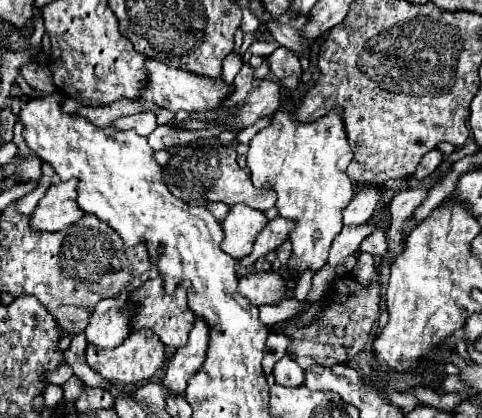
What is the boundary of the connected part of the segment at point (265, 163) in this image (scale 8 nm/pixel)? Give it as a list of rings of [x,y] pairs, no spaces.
[[[282,99],[282,107],[274,113],[270,125],[258,131],[250,141],[248,169],[256,187],[276,189],[280,217],[296,219],[296,229],[290,233],[294,255],[288,269],[300,275],[304,269],[316,273],[326,263],[330,245],[342,229],[342,209],[350,203],[354,189],[346,175],[352,149],[344,129],[342,107],[334,107],[324,117],[310,123],[298,121],[296,109],[298,103],[294,99]]]

